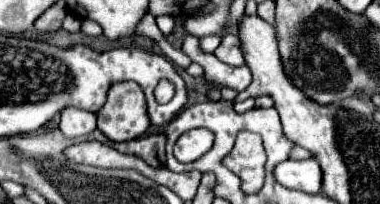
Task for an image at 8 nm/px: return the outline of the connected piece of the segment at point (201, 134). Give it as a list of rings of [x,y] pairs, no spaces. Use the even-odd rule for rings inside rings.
[[[192,129],[190,133],[190,149],[194,149],[190,153],[190,161],[196,161],[198,157],[202,157],[206,151],[210,151],[214,145],[214,133],[210,129]]]

